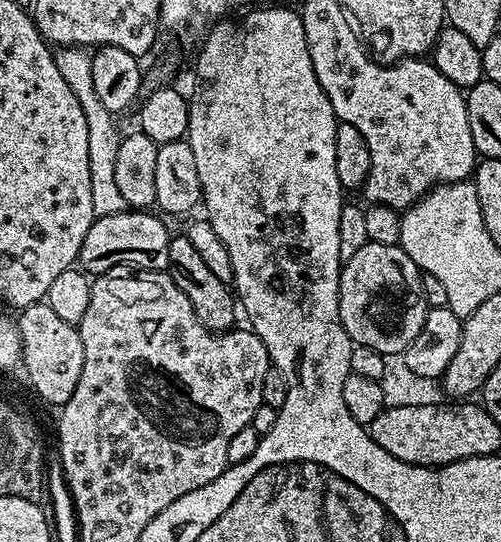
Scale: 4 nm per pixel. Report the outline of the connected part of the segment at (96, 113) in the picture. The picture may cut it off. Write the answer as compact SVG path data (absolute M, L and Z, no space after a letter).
M57 46L53 50L55 68L67 80L67 88L75 92L79 100L79 108L83 108L83 116L87 119L87 160L91 168L91 208L98 218L103 216L115 216L127 209L123 195L115 184L115 156L119 156L119 144L121 143L122 131L117 131L118 119L99 100L95 92L95 83L91 76L92 53L85 48L70 48Z

